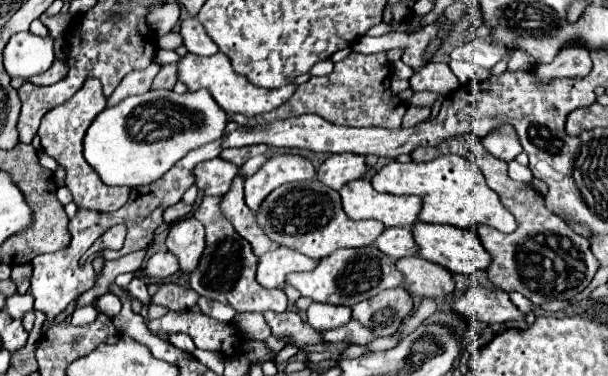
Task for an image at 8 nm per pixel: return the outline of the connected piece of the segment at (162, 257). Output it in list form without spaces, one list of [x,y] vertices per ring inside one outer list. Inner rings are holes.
[[[158,252],[154,256],[150,256],[146,268],[144,268],[144,276],[152,276],[152,278],[166,279],[176,274],[180,269],[178,258],[170,252]]]

